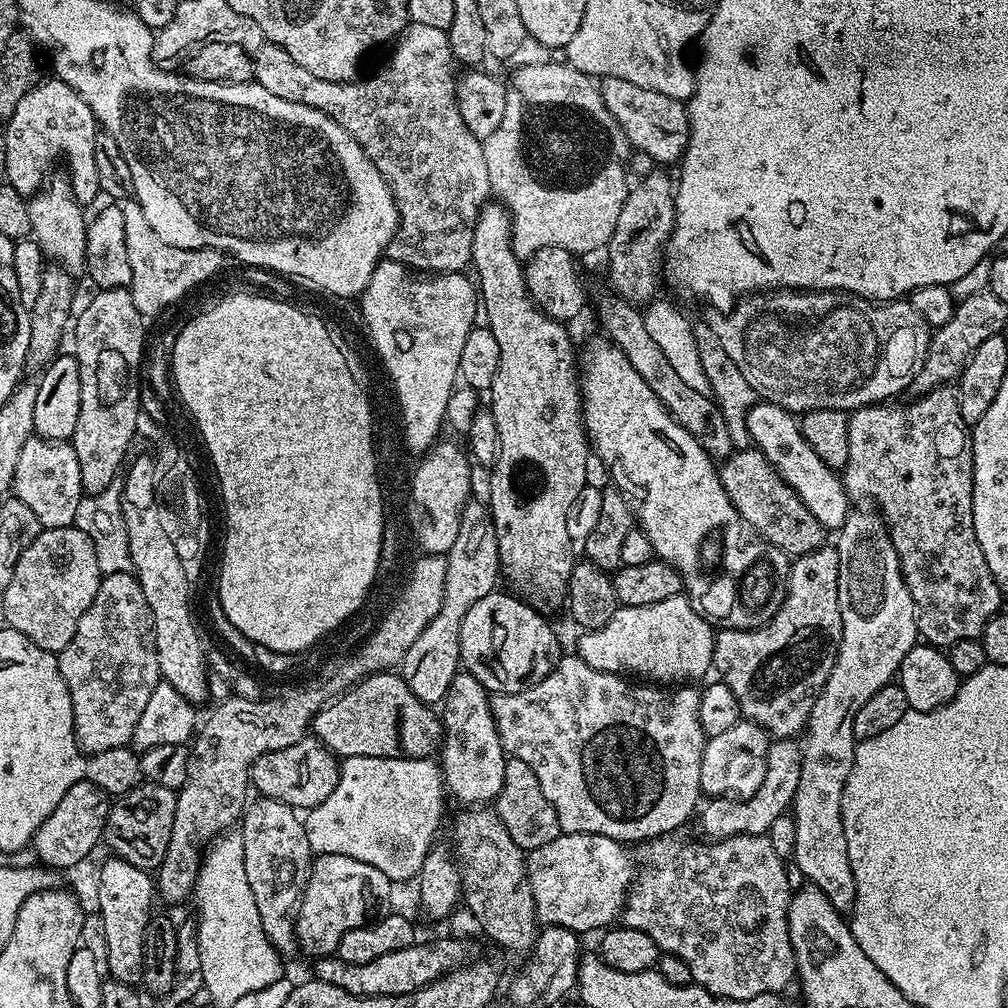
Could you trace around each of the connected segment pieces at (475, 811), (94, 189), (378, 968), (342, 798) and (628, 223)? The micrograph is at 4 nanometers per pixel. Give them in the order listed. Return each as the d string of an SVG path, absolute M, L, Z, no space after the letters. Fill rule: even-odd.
M468 806L452 824L451 851L460 865L463 907L468 907L476 924L496 944L508 952L531 953L538 935L534 894L528 881L524 849L510 838L502 818L488 806Z
M55 78L41 80L37 88L30 90L30 94L22 98L22 102L6 122L6 128L8 133L3 133L2 136L6 142L6 170L3 175L6 177L6 183L14 190L18 190L18 194L22 194L25 198L31 197L49 175L48 167L59 156L65 156L68 159L67 175L70 177L72 192L81 205L88 206L95 196L101 195L98 186L98 170L94 167L94 138L98 125L90 106L86 106L86 102L82 102L82 98L78 98L78 94L74 94L74 90L66 86L66 82Z
M444 936L441 940L428 940L406 946L402 950L394 950L390 954L382 954L382 958L374 958L370 962L342 962L339 956L319 957L315 961L315 979L330 982L330 986L338 986L355 996L401 996L410 994L419 988L433 984L439 976L445 976L454 968L461 967L469 959L472 948L464 940L456 936Z
M343 757L340 764L340 777L330 790L330 798L314 806L303 817L306 838L313 853L346 854L378 866L382 874L393 882L399 880L415 881L429 848L433 847L436 831L440 828L440 819L444 816L446 789L442 768L435 759L412 757Z
M653 170L650 172L645 172L639 178L640 181L633 183L628 189L628 197L626 202L622 202L622 214L618 214L618 223L614 226L614 234L610 234L608 243L606 245L606 253L608 252L608 280L607 283L610 285L613 292L619 294L619 296L628 301L629 304L633 306L644 306L649 303L657 295L656 287L659 286L660 280L662 284L662 269L664 267L664 258L666 255L666 249L668 247L668 239L672 237L672 227L676 221L676 194L674 191L674 180L667 176L667 171L664 170Z

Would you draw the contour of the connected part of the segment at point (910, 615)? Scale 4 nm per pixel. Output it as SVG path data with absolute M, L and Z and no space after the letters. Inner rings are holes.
M849 511L846 522L838 529L840 536L834 541L838 554L838 606L842 610L842 642L834 670L826 678L826 686L814 702L806 731L802 736L802 772L798 774L798 790L792 799L790 817L796 827L792 836L792 852L796 855L796 868L813 884L841 914L851 913L856 901L854 870L850 870L850 854L846 850L846 834L842 826L842 790L846 778L850 778L850 766L854 766L857 740L854 738L854 714L882 690L893 683L899 673L902 658L918 643L916 603L910 598L910 590L900 569L900 559L890 542L888 525L883 515L872 512Z

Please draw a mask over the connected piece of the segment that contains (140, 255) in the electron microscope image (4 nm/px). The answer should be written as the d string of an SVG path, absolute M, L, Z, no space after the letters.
M135 198L123 201L122 219L126 225L126 255L130 257L130 291L141 316L151 318L158 315L163 308L182 299L191 288L199 289L204 285L209 272L218 275L220 258L217 254L209 248L179 248L170 246L170 242L162 242L162 238L150 230L150 222L146 222L146 214L142 214L142 206Z

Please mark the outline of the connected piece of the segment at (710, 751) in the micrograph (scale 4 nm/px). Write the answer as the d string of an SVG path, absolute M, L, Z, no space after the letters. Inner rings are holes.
M742 718L730 730L709 736L704 742L700 790L705 797L715 798L727 794L732 798L747 798L755 794L766 778L766 757L770 737L763 728Z

